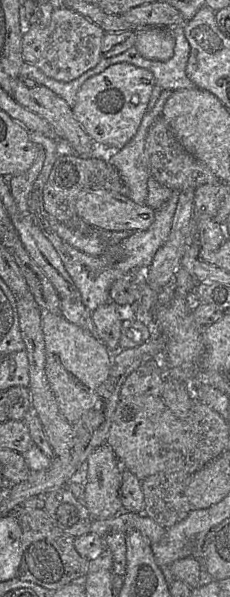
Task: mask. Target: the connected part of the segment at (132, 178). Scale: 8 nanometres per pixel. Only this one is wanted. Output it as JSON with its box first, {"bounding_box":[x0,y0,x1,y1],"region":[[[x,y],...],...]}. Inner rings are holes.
{"bounding_box":[103,86,161,204],"region":[[[154,86],[147,111],[136,134],[120,150],[104,150],[103,159],[113,165],[119,172],[124,187],[120,194],[138,204],[146,204],[148,194],[147,181],[150,172],[145,157],[145,142],[148,130],[155,120],[153,107],[161,94],[160,86]]]}

